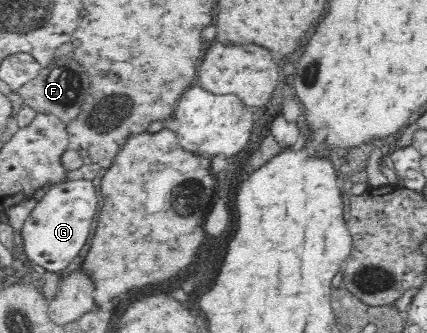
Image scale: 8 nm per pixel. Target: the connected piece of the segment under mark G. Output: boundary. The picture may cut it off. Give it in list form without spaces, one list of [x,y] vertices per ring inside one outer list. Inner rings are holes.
[[[79,179],[63,182],[47,191],[26,218],[21,229],[24,258],[47,271],[59,273],[85,246],[93,216],[97,212],[97,188],[91,180]]]

